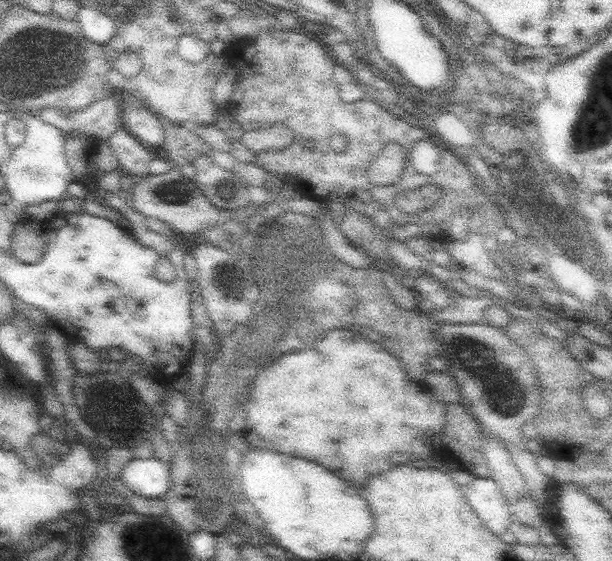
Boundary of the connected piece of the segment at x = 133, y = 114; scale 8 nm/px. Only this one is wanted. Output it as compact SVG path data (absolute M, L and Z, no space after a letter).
M127 100L123 104L121 116L123 116L123 126L135 138L139 138L151 150L161 150L161 144L165 142L165 132L155 112L151 112L147 106L135 104L133 100Z

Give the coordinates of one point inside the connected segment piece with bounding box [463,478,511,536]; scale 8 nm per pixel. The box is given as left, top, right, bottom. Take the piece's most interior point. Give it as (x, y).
(483, 494)

